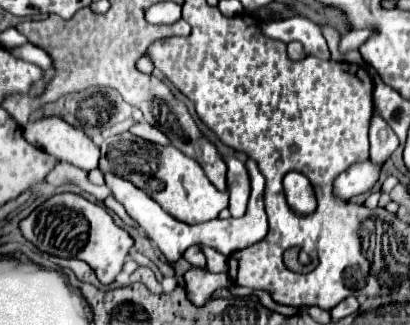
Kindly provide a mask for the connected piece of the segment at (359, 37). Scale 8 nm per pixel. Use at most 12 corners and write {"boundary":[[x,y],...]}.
{"boundary":[[348,31],[340,37],[338,51],[348,53],[358,49],[370,31]]}

